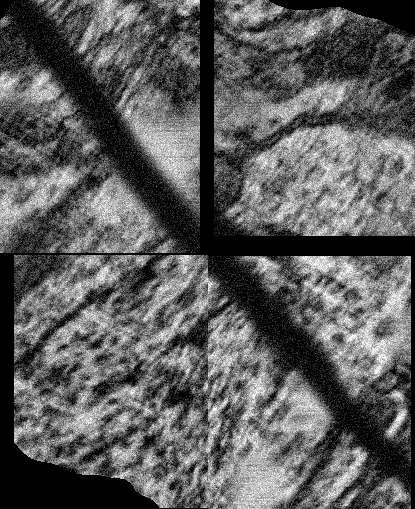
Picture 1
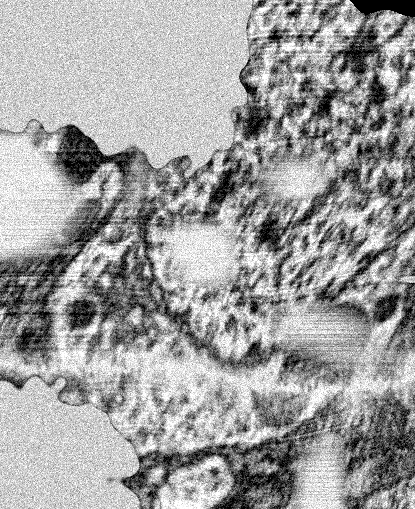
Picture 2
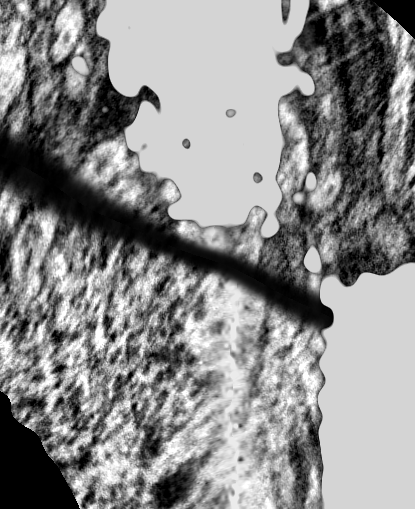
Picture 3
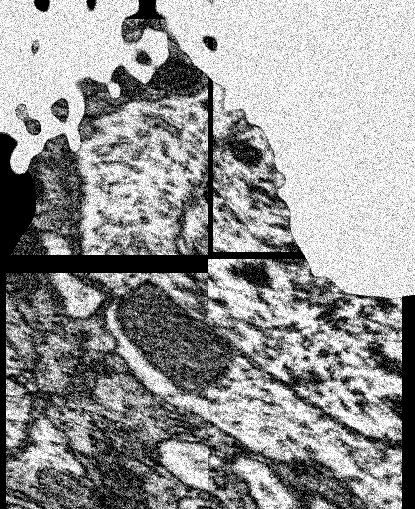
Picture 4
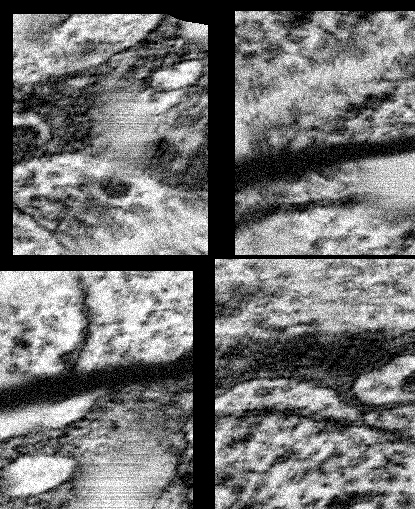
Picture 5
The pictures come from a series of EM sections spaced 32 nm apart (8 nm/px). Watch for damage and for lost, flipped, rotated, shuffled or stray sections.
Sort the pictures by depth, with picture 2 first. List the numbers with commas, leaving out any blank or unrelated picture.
2, 5, 1, 4, 3

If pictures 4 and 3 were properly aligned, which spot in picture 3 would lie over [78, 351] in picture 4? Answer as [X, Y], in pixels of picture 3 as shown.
[353, 233]

